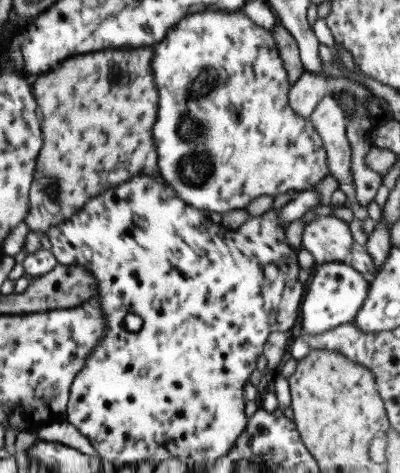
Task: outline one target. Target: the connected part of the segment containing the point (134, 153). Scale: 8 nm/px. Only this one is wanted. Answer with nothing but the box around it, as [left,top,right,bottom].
[23,46,158,234]

